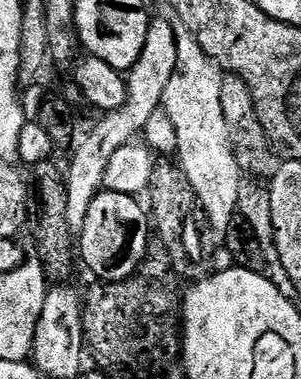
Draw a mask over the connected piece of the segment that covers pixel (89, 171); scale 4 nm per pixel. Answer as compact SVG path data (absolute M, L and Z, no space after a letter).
M175 31L158 34L152 32L145 40L145 46L137 64L127 73L126 99L119 106L107 111L91 130L90 134L79 144L68 168L64 181L66 183L66 202L69 211L76 216L86 213L90 201L97 195L106 179L106 170L112 156L120 148L129 145L137 132L150 120L159 107L161 96L169 80L176 74L177 33Z

